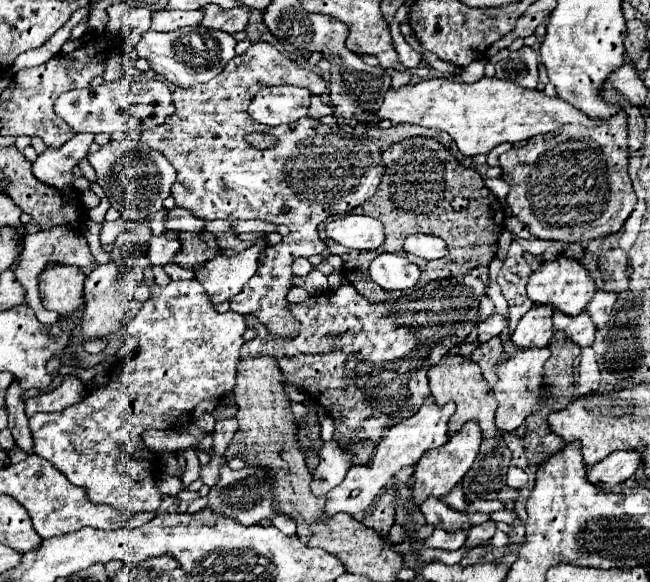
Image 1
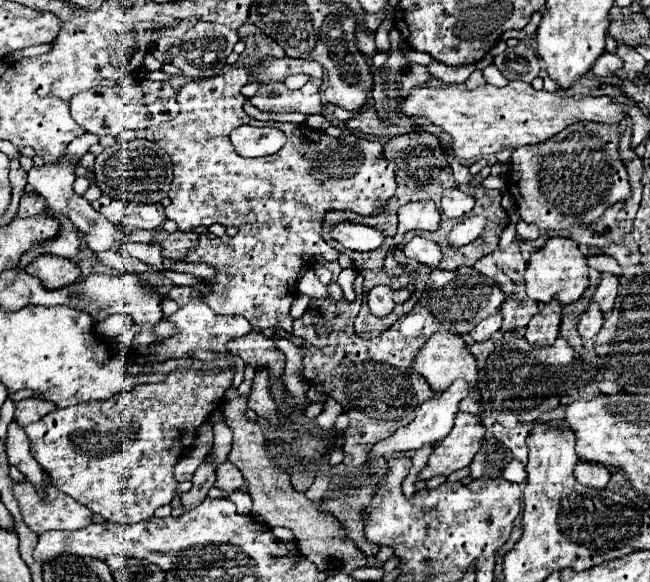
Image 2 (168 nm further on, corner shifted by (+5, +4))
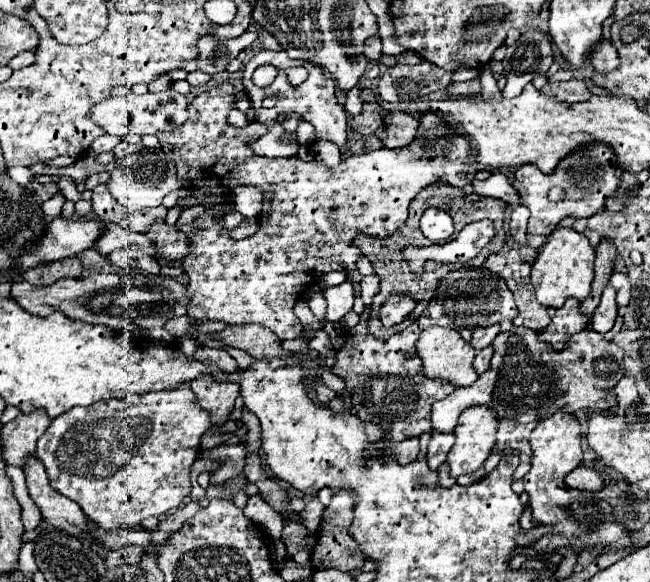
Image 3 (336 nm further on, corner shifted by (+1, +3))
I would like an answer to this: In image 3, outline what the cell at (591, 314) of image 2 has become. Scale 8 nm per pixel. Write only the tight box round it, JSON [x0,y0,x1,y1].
[591,285,617,333]

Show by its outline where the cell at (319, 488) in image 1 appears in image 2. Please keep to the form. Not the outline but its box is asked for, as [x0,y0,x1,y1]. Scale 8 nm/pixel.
[305,474,331,500]

